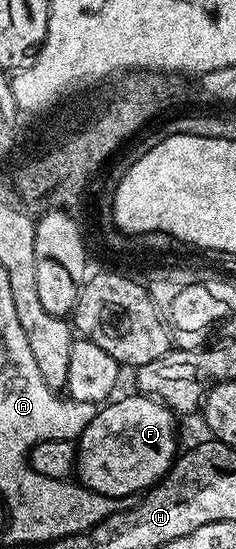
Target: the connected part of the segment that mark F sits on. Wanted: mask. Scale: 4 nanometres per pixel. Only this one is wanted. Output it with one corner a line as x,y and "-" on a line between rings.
135,395
105,403
78,437
74,476
92,492
113,498
135,497
160,481
178,455
177,417
172,409
151,396

